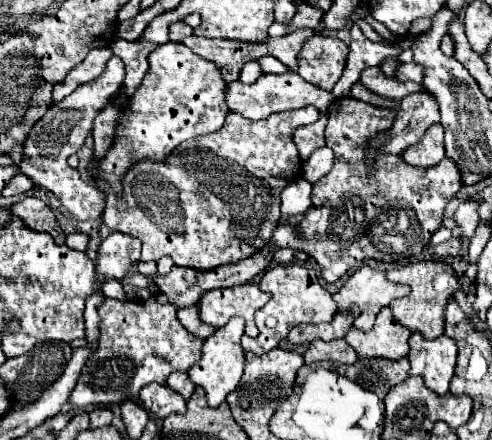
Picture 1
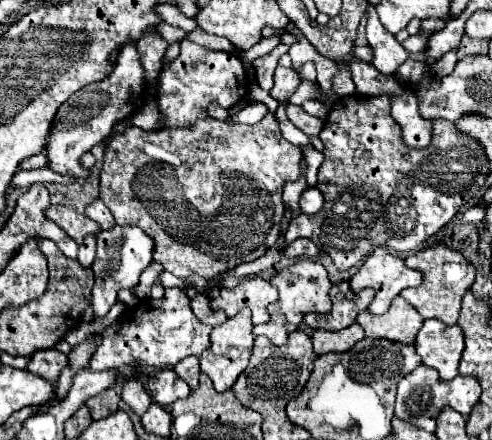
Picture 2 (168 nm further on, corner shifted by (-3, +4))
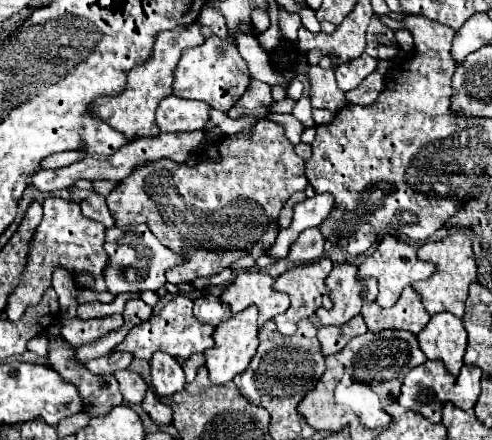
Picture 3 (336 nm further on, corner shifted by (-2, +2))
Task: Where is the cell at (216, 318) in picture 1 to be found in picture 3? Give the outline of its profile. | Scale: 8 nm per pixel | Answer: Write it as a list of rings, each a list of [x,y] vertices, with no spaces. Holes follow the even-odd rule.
[[[241,272],[221,294],[221,300],[231,312],[241,312],[247,306],[257,306],[259,326],[289,308],[287,294],[273,290],[273,278],[263,272]]]

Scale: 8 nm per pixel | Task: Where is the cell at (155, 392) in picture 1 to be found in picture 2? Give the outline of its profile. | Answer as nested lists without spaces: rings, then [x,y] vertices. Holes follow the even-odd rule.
[[[170,368],[156,370],[154,374],[148,376],[148,390],[154,398],[154,402],[162,406],[170,406],[180,398],[188,398],[190,386],[176,376],[176,372]]]

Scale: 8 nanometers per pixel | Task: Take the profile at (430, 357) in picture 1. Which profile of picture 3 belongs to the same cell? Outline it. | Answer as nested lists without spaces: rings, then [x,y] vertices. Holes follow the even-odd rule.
[[[449,312],[431,316],[429,324],[417,334],[417,340],[429,360],[441,360],[451,376],[459,374],[467,346],[467,332],[459,318]]]

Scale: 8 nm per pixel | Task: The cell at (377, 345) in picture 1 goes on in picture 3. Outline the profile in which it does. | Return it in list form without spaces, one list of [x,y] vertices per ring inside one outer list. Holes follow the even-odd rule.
[[[407,286],[399,296],[399,300],[395,302],[395,306],[387,310],[375,302],[365,302],[361,316],[371,332],[407,330],[407,332],[419,334],[429,322],[429,316],[423,310],[423,304],[419,302],[419,296],[411,286]]]

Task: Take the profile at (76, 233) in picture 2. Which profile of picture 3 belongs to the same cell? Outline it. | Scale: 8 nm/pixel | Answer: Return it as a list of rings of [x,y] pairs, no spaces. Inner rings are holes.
[[[49,196],[43,200],[43,220],[37,226],[31,244],[29,244],[29,256],[25,270],[21,274],[19,286],[9,294],[5,314],[9,320],[19,320],[23,312],[29,306],[35,306],[43,292],[51,286],[51,274],[57,266],[67,266],[69,270],[85,270],[95,276],[95,290],[105,292],[105,282],[103,282],[103,266],[107,266],[107,254],[103,250],[105,242],[105,226],[89,220],[81,214],[79,204],[71,200],[63,200],[59,196]]]

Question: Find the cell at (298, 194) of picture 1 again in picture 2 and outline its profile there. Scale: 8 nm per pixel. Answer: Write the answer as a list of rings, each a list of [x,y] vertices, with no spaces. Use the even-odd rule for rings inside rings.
[[[306,188],[300,196],[300,212],[306,214],[306,216],[320,212],[322,204],[324,204],[324,196],[318,188]]]

